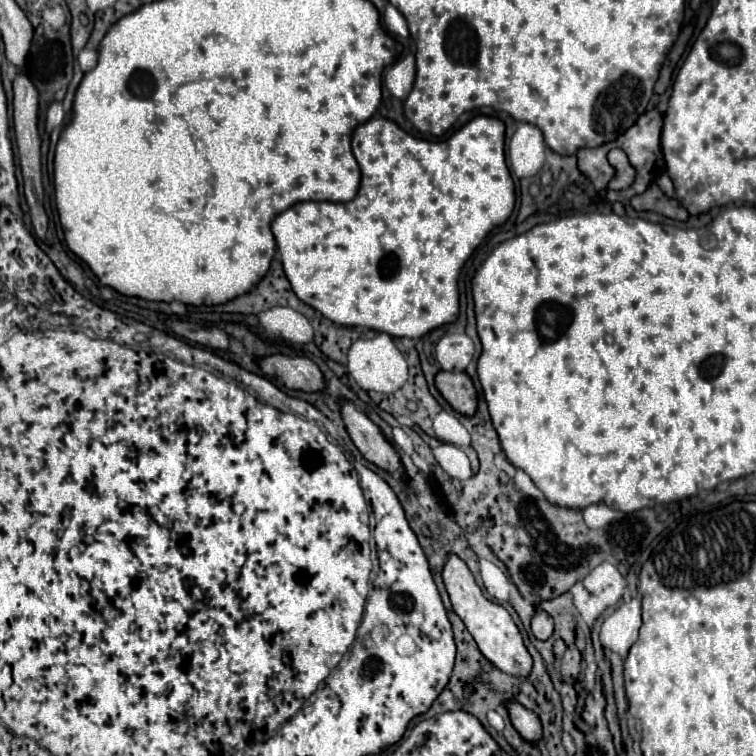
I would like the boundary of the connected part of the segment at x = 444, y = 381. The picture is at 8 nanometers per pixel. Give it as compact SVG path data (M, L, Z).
M440 371L436 375L436 387L458 413L468 415L468 417L476 413L476 407L478 407L476 387L466 373Z

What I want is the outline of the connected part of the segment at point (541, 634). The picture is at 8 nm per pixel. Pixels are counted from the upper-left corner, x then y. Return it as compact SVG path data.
M536 609L530 623L532 623L532 633L534 633L536 639L548 639L552 635L552 631L554 631L552 617L542 609Z

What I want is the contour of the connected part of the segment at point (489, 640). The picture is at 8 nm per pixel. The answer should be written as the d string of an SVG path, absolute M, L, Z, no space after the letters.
M448 555L448 561L442 571L442 579L444 579L444 585L450 595L454 611L460 615L460 619L464 621L464 625L476 639L476 643L478 643L480 651L486 655L486 659L490 659L500 671L504 671L508 675L516 675L522 679L530 677L532 657L530 657L528 649L524 647L524 641L522 641L522 635L520 635L516 623L512 621L510 613L502 605L484 597L484 593L476 585L466 563L462 559L458 559L456 555Z

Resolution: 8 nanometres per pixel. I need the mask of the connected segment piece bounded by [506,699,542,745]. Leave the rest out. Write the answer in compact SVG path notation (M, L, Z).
M508 699L506 707L508 707L510 721L512 721L514 729L522 735L522 739L528 741L528 743L538 745L542 741L542 723L540 723L540 717L534 711L526 709L522 703L518 703L516 699Z

